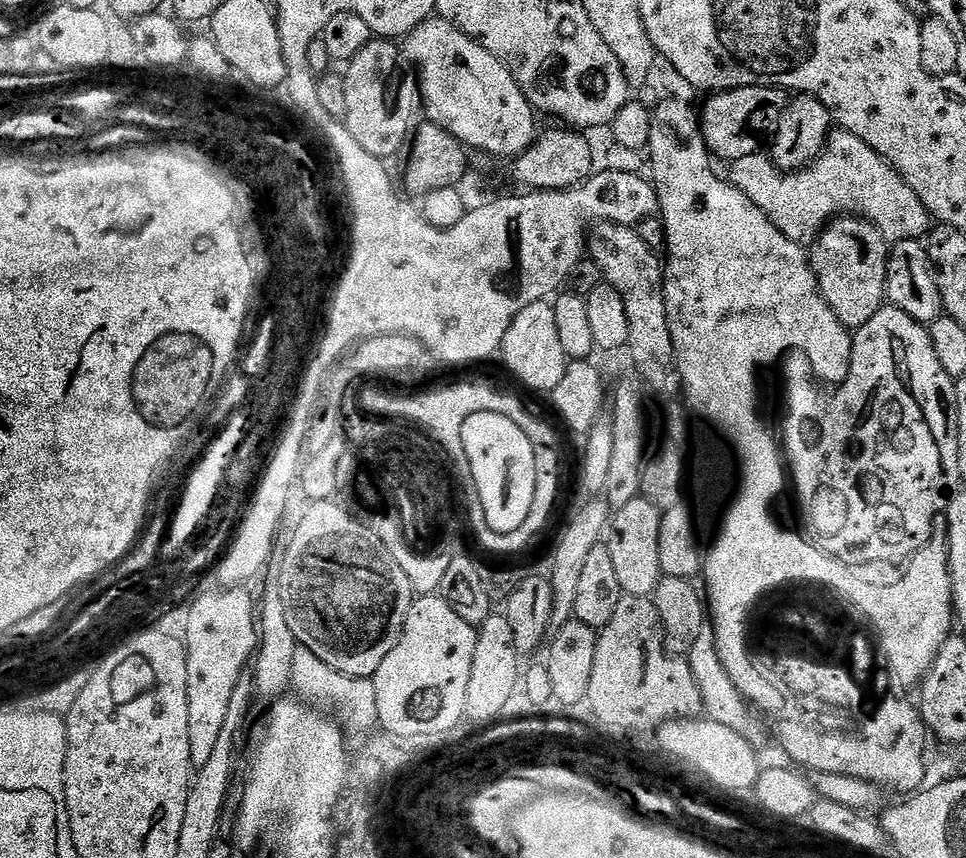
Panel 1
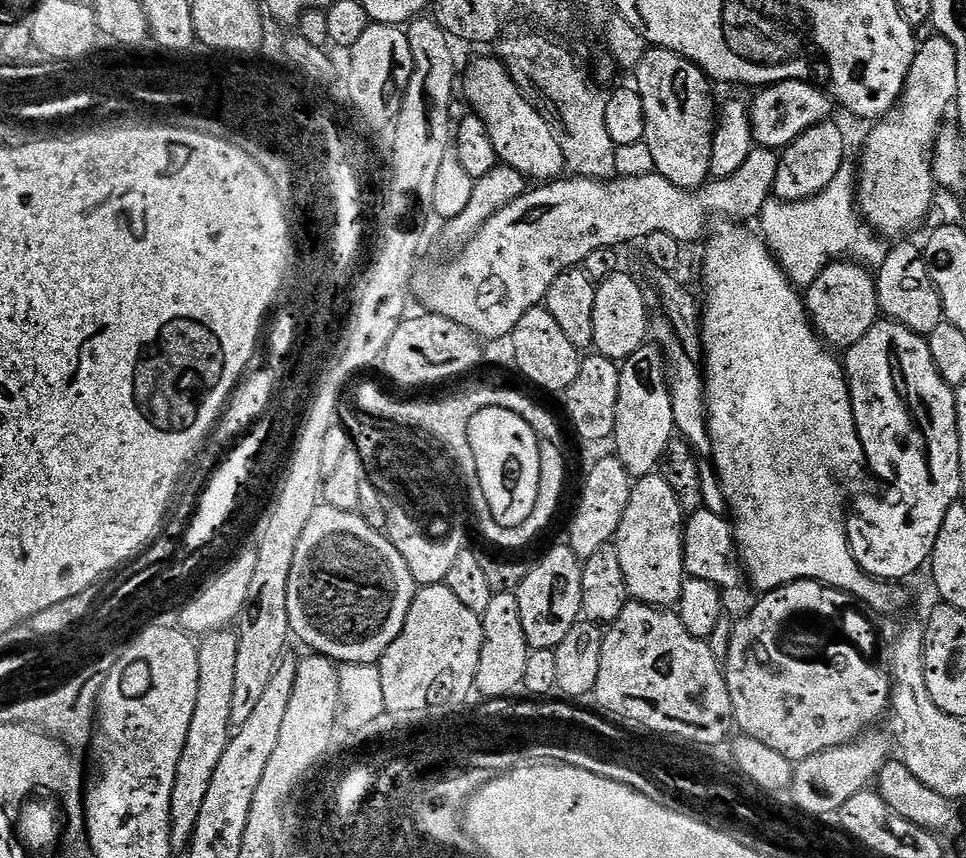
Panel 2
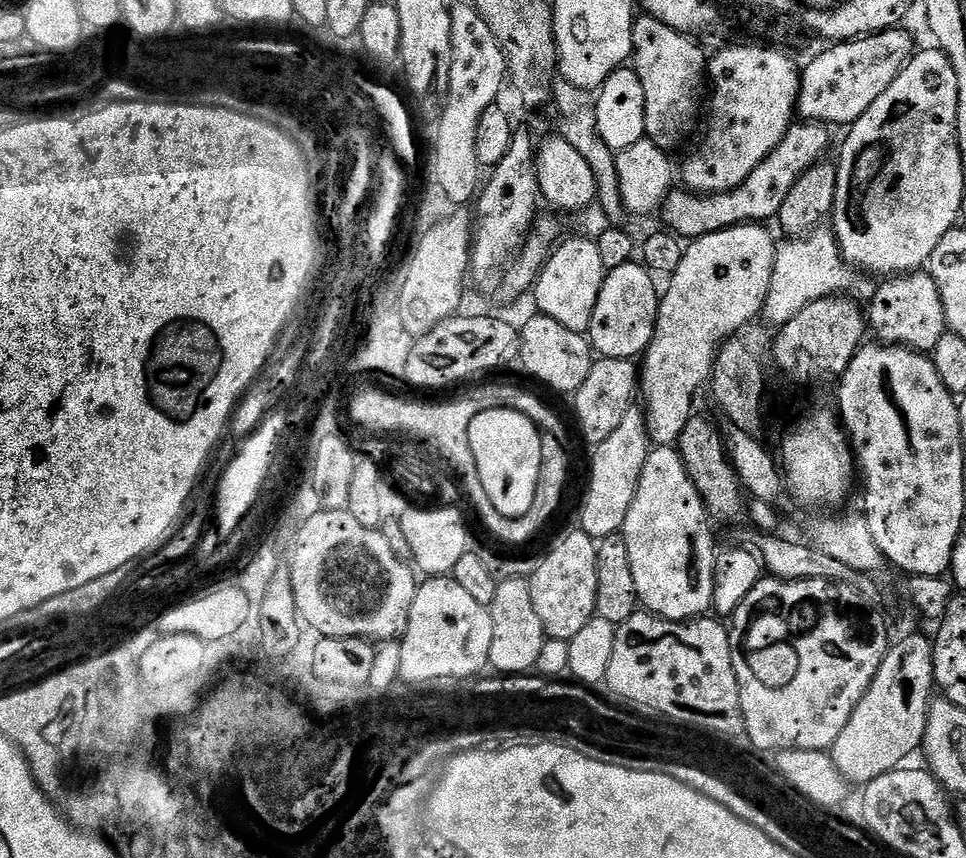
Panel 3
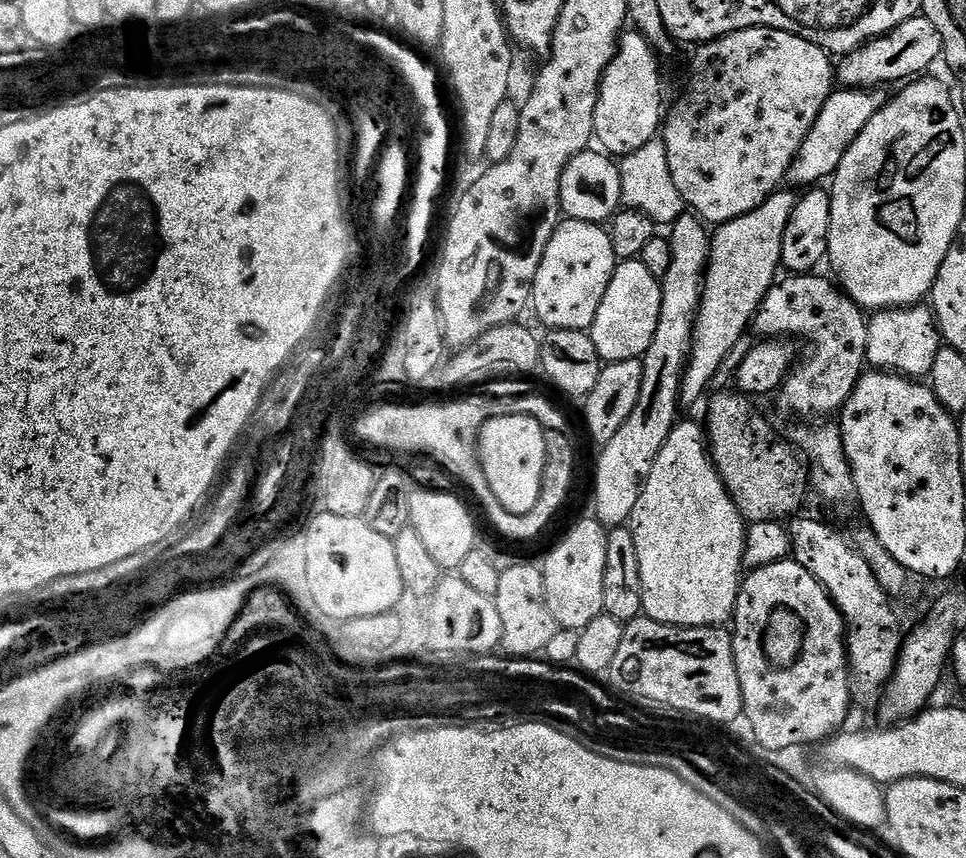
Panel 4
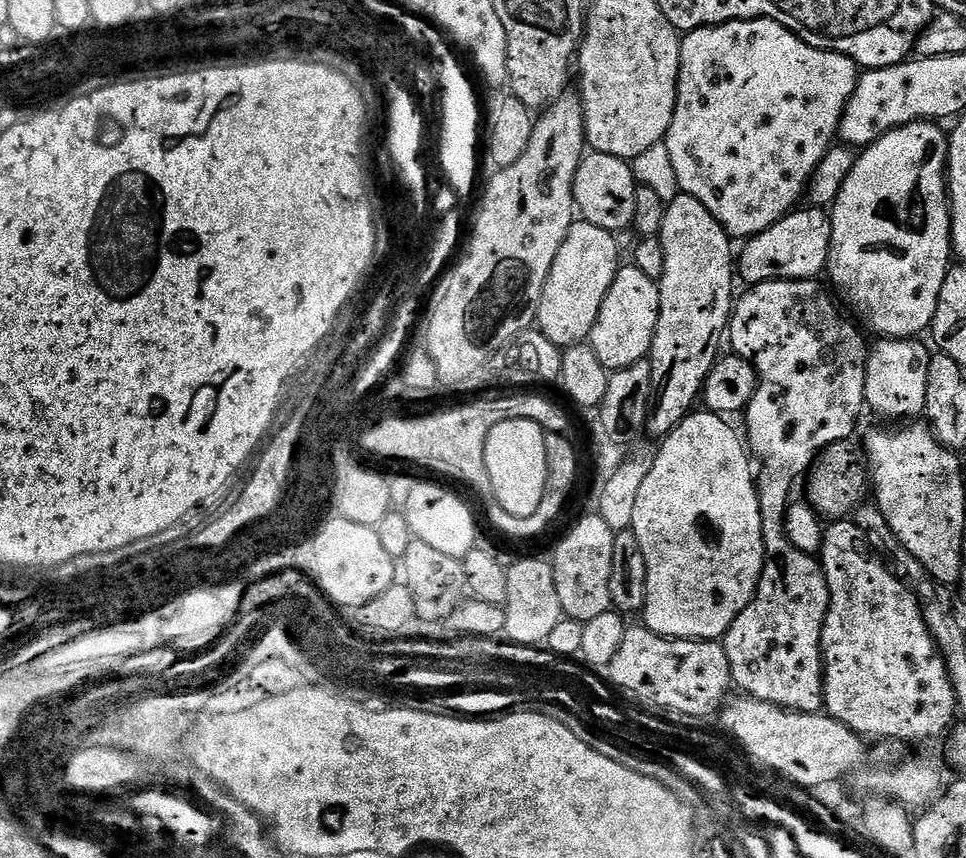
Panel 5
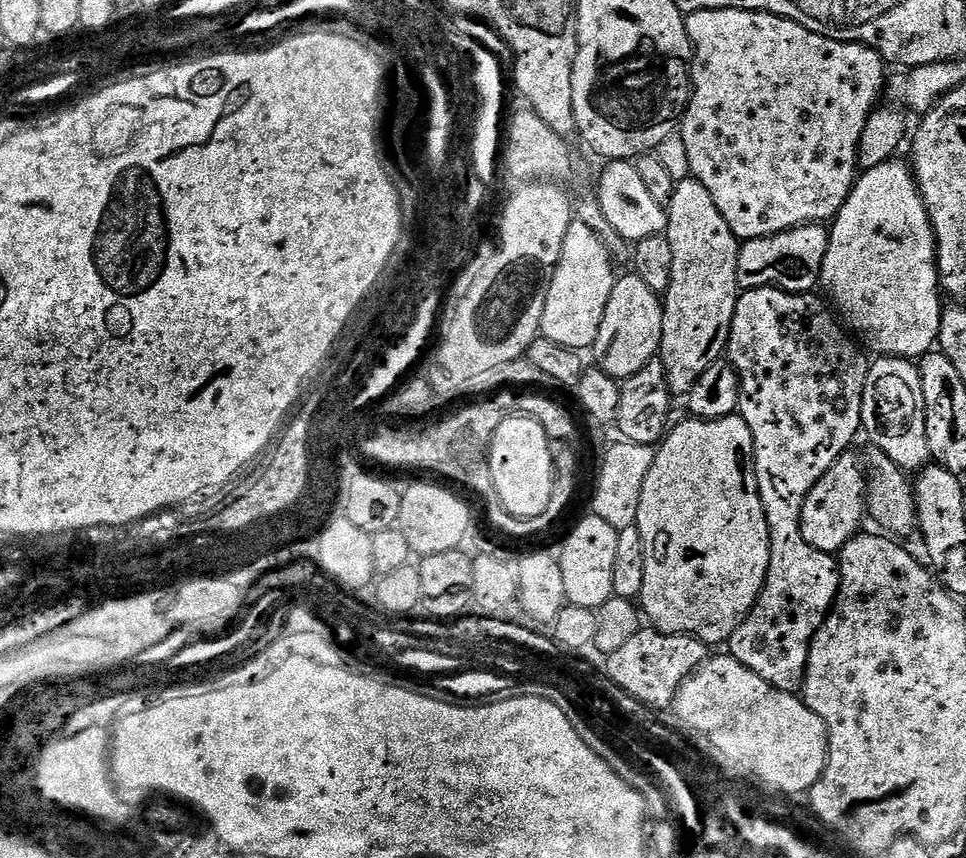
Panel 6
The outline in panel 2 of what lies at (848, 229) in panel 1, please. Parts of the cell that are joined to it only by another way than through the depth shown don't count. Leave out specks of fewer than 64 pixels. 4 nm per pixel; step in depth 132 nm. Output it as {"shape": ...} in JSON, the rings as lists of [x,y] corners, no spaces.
{"shape":[[[847,258],[828,264],[806,290],[806,312],[811,327],[816,329],[825,345],[841,350],[853,348],[881,315],[876,297],[876,276],[864,265]]]}

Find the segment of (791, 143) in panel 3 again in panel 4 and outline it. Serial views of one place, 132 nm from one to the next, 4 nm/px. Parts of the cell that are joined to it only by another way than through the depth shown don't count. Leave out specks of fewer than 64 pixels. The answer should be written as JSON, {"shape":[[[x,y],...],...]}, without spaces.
{"shape":[[[846,87],[833,91],[832,95],[826,98],[826,106],[822,106],[814,126],[810,126],[810,134],[806,134],[806,142],[802,142],[790,166],[787,183],[816,186],[835,176],[846,150],[850,150],[858,134],[862,134],[866,122],[870,122],[870,118],[874,118],[874,114],[878,114],[878,110],[884,107],[886,96],[882,93],[880,90]]]}

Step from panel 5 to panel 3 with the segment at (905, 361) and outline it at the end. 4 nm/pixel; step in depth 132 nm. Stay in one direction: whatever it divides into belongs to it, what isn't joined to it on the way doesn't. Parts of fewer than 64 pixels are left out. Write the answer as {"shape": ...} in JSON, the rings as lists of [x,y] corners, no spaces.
{"shape":[[[926,270],[905,272],[885,279],[877,287],[866,316],[870,321],[871,335],[873,332],[881,345],[911,348],[913,352],[931,354],[942,334],[949,331],[942,294],[938,294],[938,286]]]}

